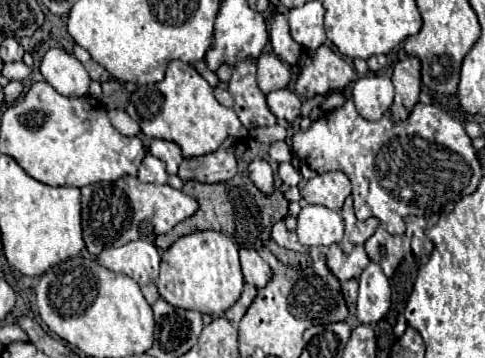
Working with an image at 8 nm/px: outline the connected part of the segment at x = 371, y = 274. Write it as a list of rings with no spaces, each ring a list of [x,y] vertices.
[[[369,263],[359,277],[357,321],[377,323],[391,307],[391,285],[379,265]]]

